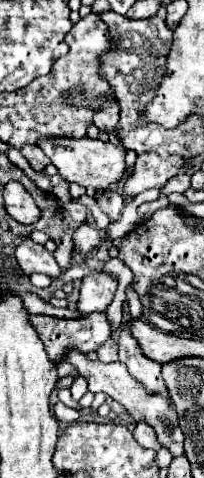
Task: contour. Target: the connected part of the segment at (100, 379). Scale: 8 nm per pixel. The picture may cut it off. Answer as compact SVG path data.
M69 349L69 351L63 355L61 361L73 365L73 367L79 371L79 375L83 375L83 377L87 379L89 391L93 391L93 393L97 393L97 391L107 393L111 399L119 401L119 403L133 415L135 421L147 419L147 423L155 429L159 443L161 443L163 447L169 447L175 457L177 457L177 455L183 455L183 439L185 439L185 437L183 437L183 431L181 431L181 427L179 427L179 423L177 423L177 413L175 413L175 409L171 409L169 403L167 403L167 399L161 399L161 395L159 395L159 397L157 397L157 395L149 395L149 393L129 375L127 367L125 367L121 361L115 361L115 363L91 361L91 359L87 359L87 355L83 355L83 353L77 351L77 349Z

